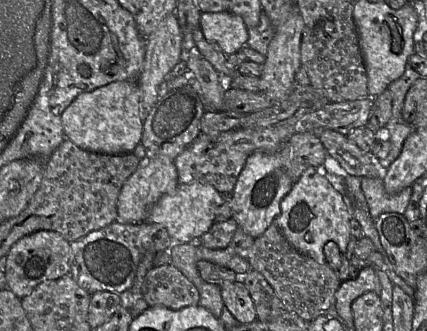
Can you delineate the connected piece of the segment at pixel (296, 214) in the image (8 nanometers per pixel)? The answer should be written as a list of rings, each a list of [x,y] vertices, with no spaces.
[[[321,165],[317,168],[308,169],[293,183],[275,223],[294,249],[336,271],[352,237],[353,207],[341,191],[341,178],[329,175]]]

